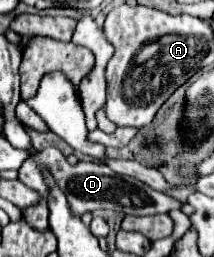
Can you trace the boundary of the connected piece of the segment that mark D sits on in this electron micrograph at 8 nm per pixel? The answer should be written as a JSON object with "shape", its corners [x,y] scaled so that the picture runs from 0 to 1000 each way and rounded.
{"shape":[[[206,572],[196,588],[178,588],[168,603],[131,611],[103,650],[84,658],[84,696],[159,735],[178,759],[187,759],[187,782],[168,798],[140,798],[140,805],[112,805],[103,821],[103,844],[112,860],[178,891],[178,899],[215,899],[234,891],[234,868],[224,868],[224,720],[206,704],[206,681],[187,658],[224,658],[243,696],[262,704],[262,720],[280,728],[280,743],[299,743],[308,774],[318,774],[318,798],[327,798],[327,821],[346,829],[346,844],[383,844],[393,829],[411,821],[449,821],[449,813],[514,813],[514,821],[570,821],[589,837],[720,837],[720,829],[785,829],[794,813],[841,813],[841,790],[804,767],[785,767],[776,751],[757,743],[729,743],[710,728],[692,728],[682,712],[626,696],[626,689],[598,689],[598,681],[561,681],[561,673],[533,673],[495,634],[477,626],[374,626],[355,642],[327,642],[308,626],[308,611],[262,580],[262,572]]]}

